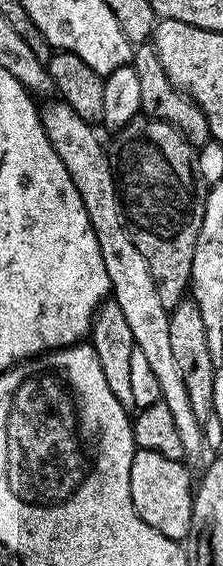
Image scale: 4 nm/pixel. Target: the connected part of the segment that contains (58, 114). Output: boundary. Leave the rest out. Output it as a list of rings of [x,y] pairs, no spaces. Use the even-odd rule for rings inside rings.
[[[49,103],[40,108],[39,114],[55,153],[59,153],[59,161],[63,161],[67,173],[71,173],[75,189],[79,189],[79,197],[83,197],[83,209],[87,209],[91,229],[95,229],[95,241],[99,241],[99,253],[103,253],[103,269],[107,269],[112,302],[117,303],[119,309],[123,309],[123,317],[127,317],[127,325],[131,329],[134,348],[146,355],[155,372],[161,390],[161,402],[167,405],[167,409],[171,409],[171,418],[174,419],[179,437],[183,440],[185,454],[192,457],[200,451],[204,452],[205,429],[191,410],[187,385],[183,385],[183,373],[180,372],[171,349],[170,308],[165,307],[163,301],[159,301],[151,269],[147,269],[147,260],[143,253],[139,253],[139,245],[131,241],[129,224],[125,222],[125,211],[121,208],[120,197],[117,196],[106,144],[101,144],[100,137],[93,132],[96,130],[66,103]]]

